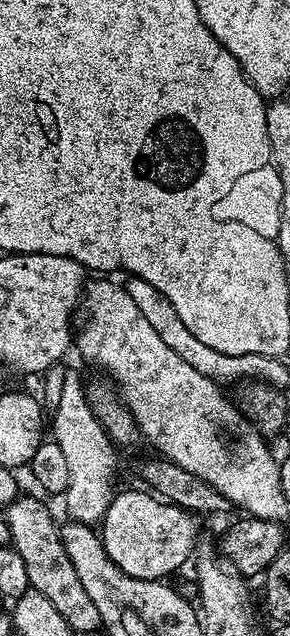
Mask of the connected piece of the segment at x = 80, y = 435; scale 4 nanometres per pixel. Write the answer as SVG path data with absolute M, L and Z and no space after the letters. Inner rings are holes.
M72 366L66 367L61 401L57 412L51 417L51 436L69 464L70 482L63 496L69 512L68 517L72 521L94 525L105 517L106 508L115 493L117 450L106 436L98 418L91 412L89 401L86 400L85 387L80 374Z

